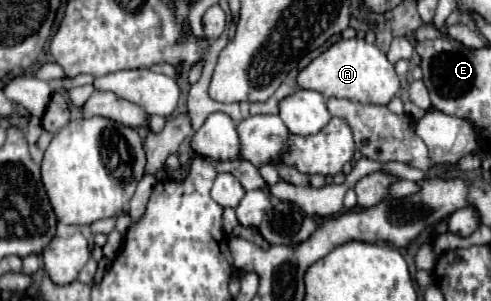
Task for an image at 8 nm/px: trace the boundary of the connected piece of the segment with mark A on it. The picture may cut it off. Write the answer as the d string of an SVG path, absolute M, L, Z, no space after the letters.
M340 39L328 51L318 55L306 69L298 75L298 87L314 89L324 97L342 97L358 103L388 105L392 97L400 91L400 77L394 65L386 59L386 53L364 39Z

